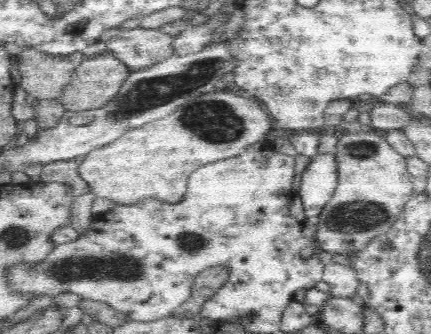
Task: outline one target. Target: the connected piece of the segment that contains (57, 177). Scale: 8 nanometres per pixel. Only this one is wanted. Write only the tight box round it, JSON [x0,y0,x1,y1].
[40,158,89,195]

